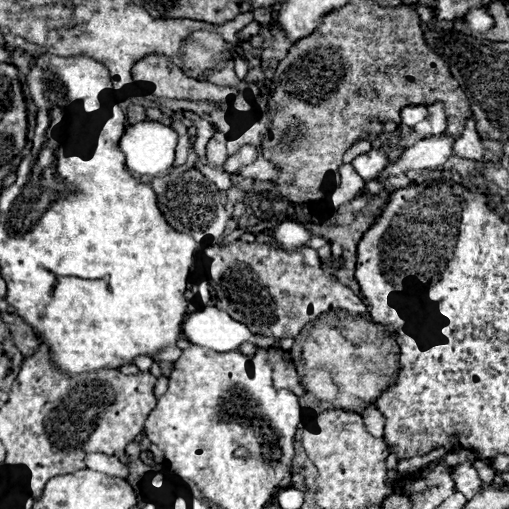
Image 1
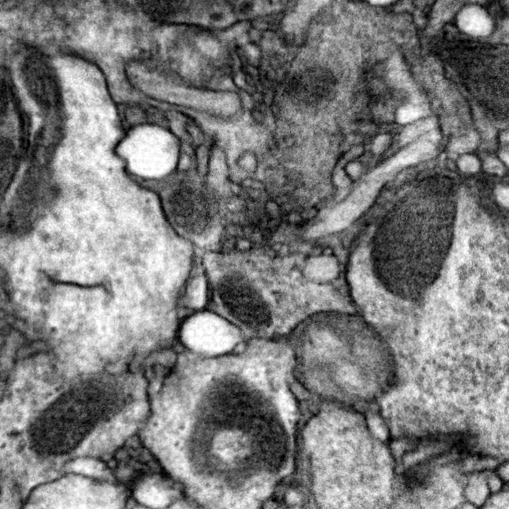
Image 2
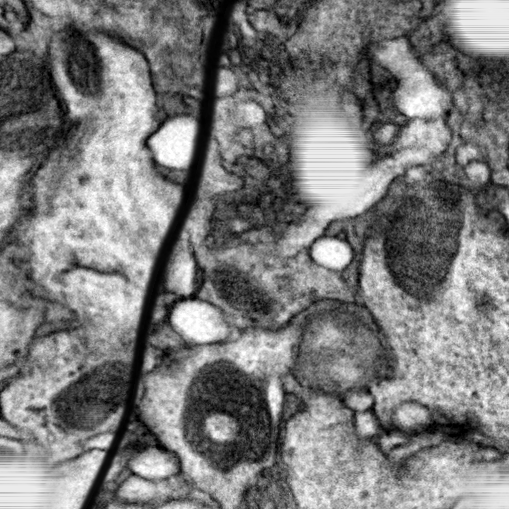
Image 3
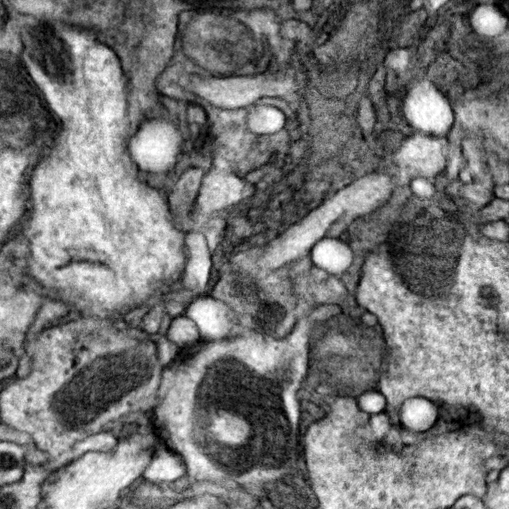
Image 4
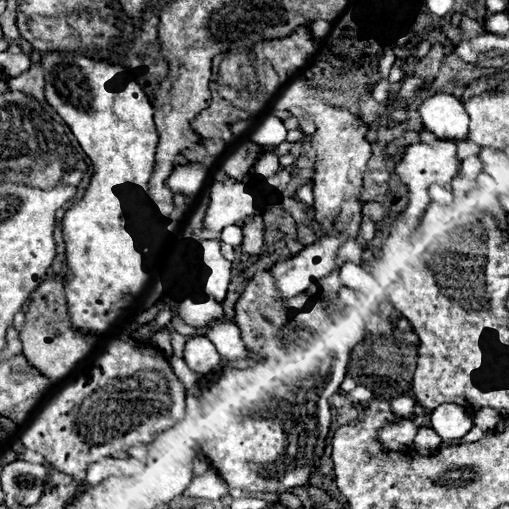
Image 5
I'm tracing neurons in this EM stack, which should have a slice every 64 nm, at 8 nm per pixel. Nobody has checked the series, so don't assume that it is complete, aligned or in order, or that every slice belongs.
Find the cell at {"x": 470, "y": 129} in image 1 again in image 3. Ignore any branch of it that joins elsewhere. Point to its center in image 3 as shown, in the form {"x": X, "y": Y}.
{"x": 468, "y": 152}

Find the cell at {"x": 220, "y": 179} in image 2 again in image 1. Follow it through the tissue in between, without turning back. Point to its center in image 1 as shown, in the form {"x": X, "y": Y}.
{"x": 216, "y": 149}

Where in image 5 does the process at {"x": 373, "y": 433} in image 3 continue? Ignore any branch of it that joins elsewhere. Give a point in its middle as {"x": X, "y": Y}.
{"x": 397, "y": 437}

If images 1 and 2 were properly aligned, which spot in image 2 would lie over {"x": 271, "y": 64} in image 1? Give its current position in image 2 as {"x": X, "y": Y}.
{"x": 269, "y": 72}

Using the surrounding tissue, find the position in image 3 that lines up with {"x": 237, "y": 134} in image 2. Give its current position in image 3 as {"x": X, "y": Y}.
{"x": 230, "y": 110}

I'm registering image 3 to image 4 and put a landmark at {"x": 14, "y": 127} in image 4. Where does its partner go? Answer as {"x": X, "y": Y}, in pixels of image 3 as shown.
{"x": 26, "y": 127}

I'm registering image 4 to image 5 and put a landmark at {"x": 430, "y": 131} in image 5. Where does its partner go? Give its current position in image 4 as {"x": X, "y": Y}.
{"x": 417, "y": 127}

